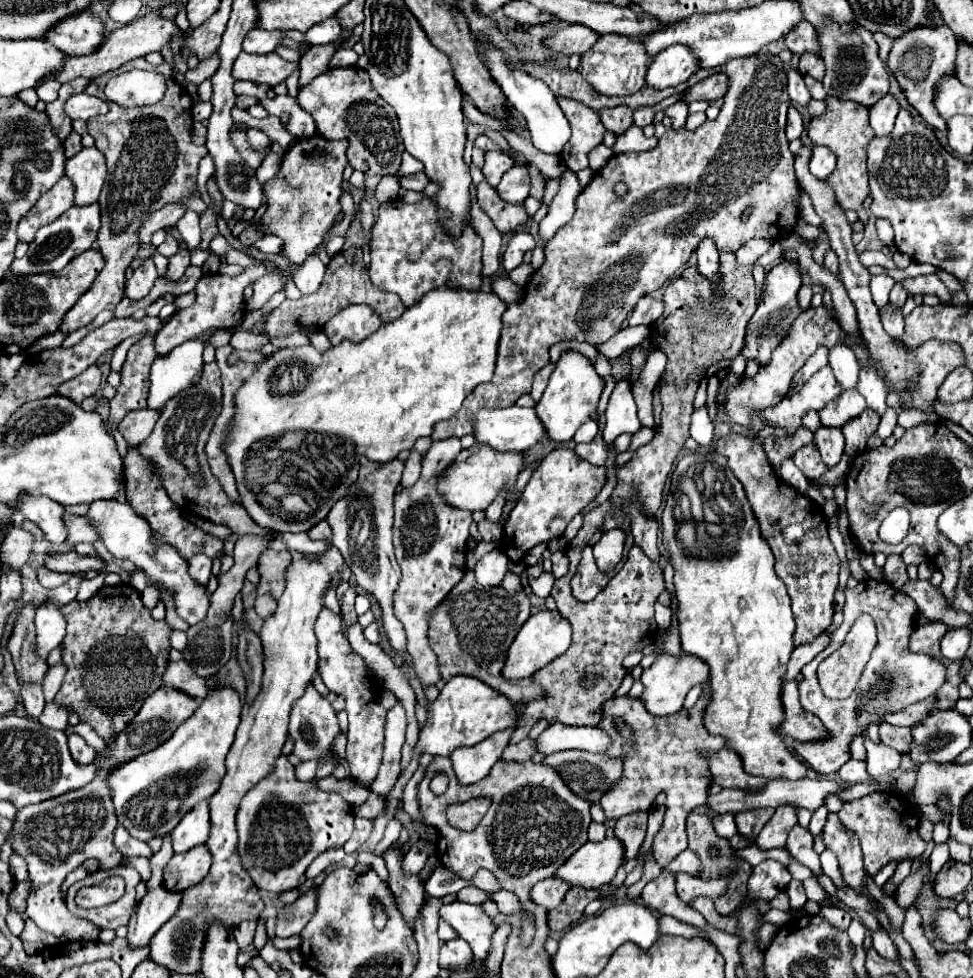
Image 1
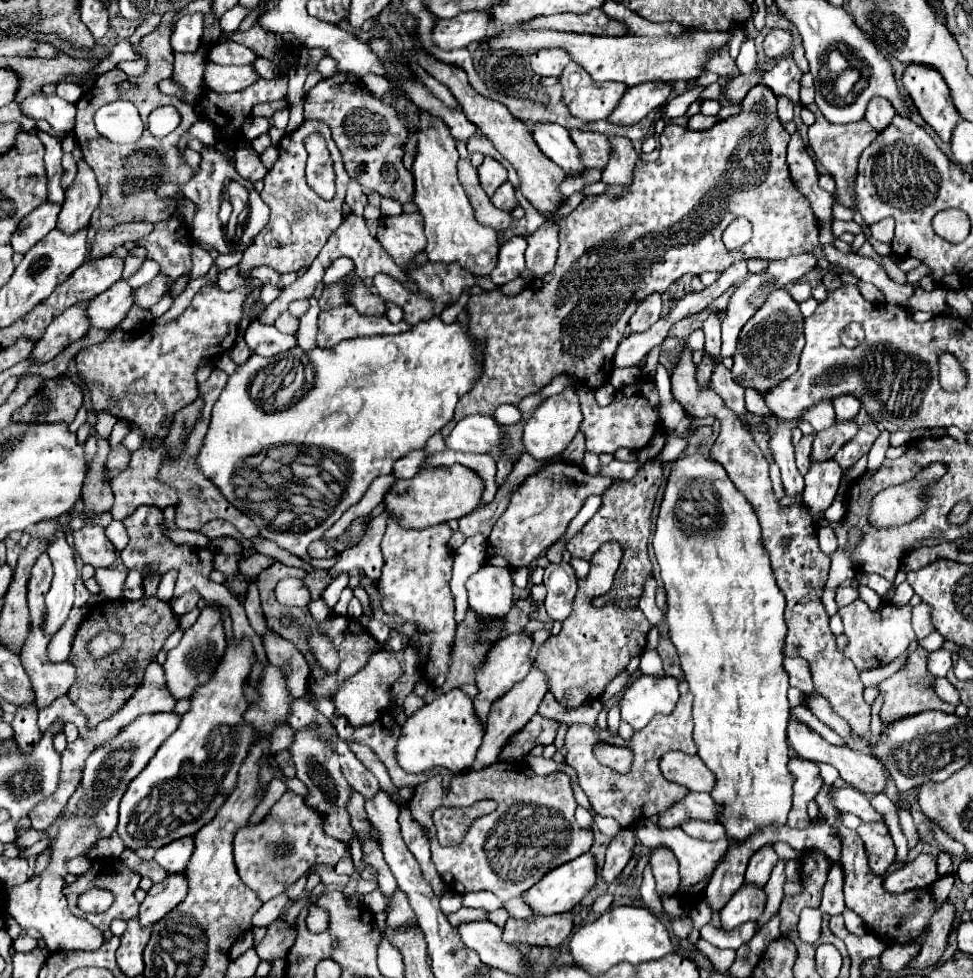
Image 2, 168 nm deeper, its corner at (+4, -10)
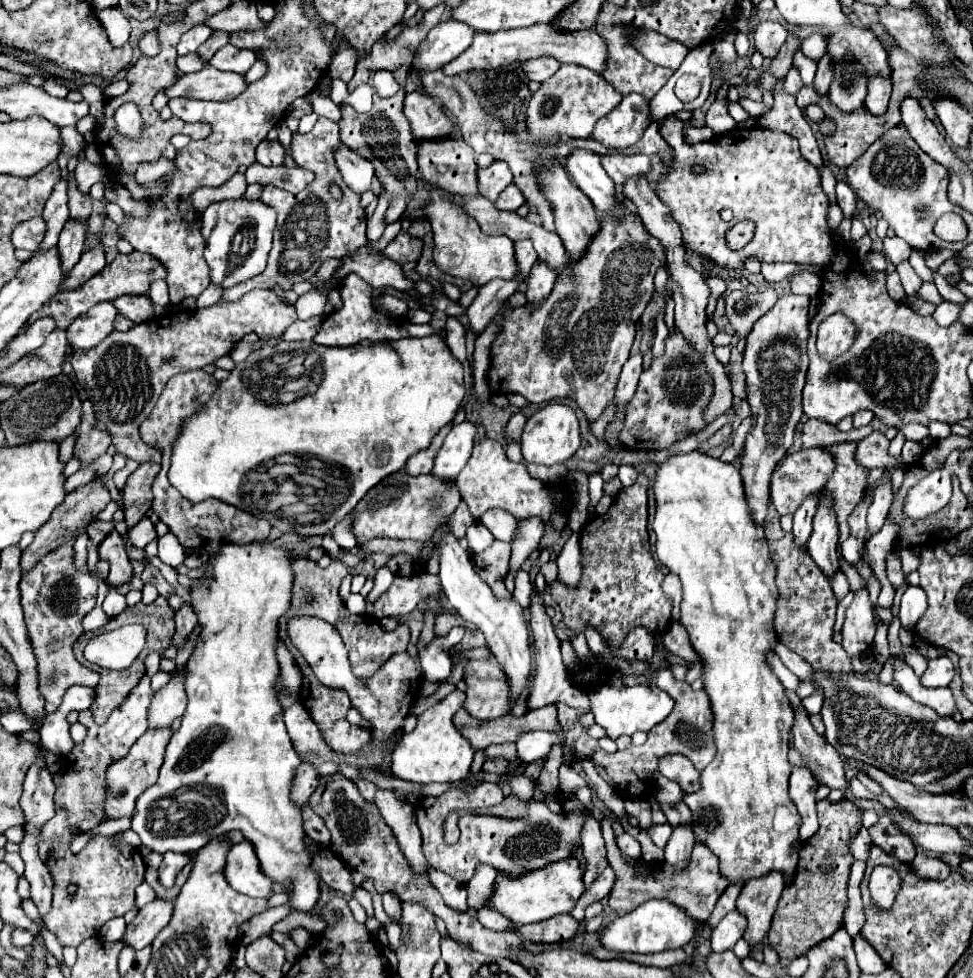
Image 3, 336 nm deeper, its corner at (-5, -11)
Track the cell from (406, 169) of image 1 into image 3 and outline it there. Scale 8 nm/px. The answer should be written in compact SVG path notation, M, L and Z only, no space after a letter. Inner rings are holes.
M423 92L405 94L405 116L417 138L443 138L453 130L443 106Z

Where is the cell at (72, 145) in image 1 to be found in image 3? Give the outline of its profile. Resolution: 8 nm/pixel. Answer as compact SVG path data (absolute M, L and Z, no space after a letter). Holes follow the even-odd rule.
M69 174L69 210L73 220L87 220L91 214L91 196L77 190L73 174Z

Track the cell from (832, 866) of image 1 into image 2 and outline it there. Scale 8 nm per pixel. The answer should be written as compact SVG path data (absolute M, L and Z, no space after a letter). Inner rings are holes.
M844 909L842 917L844 917L844 921L846 921L846 927L848 927L854 935L864 935L864 933L868 933L866 923L862 921L862 917L860 917L858 913L854 913L852 909Z

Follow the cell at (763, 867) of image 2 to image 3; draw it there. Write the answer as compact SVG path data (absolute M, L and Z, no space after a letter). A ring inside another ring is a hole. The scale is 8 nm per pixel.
M777 872L769 874L769 878L757 878L743 886L737 898L737 910L741 916L747 918L743 940L747 940L751 948L755 944L761 944L767 936L783 888L783 876Z

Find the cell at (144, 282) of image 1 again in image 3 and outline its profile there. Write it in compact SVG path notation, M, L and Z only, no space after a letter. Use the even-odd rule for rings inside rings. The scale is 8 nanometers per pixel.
M101 302L93 306L89 312L81 314L67 328L67 338L71 350L89 350L101 342L109 332L113 332L117 310L111 302Z

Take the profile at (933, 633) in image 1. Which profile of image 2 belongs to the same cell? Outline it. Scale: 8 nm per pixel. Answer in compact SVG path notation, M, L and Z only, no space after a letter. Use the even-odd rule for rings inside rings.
M918 647L908 657L908 663L902 669L878 685L880 695L884 699L882 709L880 709L880 721L884 725L890 725L892 721L898 721L900 717L912 717L912 715L916 715L920 711L930 711L930 709L944 711L944 713L954 713L956 707L950 705L950 703L946 703L946 701L942 701L936 695L936 691L934 691L936 677L932 677L932 673L928 673L926 663L928 663L928 651L924 647Z

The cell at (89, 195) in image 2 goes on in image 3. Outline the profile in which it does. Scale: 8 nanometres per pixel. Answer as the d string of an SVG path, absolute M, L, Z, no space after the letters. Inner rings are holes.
M69 220L59 236L57 248L61 250L61 266L69 272L81 258L83 244L85 244L85 234L87 234L87 222L79 220Z

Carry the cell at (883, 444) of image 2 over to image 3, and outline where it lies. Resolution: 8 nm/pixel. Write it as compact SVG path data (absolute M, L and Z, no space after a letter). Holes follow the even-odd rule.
M885 482L881 484L877 490L875 490L875 498L873 498L873 504L869 506L869 512L867 512L867 524L869 524L869 536L877 534L887 518L887 512L889 512L889 506L891 506L891 500L893 500L893 494L891 494L891 482Z

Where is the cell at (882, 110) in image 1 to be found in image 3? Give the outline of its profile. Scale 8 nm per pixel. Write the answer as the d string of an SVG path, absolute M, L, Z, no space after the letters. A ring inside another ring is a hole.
M873 76L867 82L869 86L869 94L865 98L865 106L871 114L883 114L887 110L889 104L889 96L891 96L891 80L889 78L881 78L881 76Z

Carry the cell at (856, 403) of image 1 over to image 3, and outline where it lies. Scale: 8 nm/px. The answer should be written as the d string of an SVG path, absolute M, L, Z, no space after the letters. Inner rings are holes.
M809 448L809 450L799 450L795 454L785 456L785 460L781 460L781 464L775 468L771 478L771 502L779 518L785 514L795 514L797 506L801 506L801 502L809 494L815 494L819 488L823 488L831 472L833 472L833 458L829 452L825 454L825 450Z

